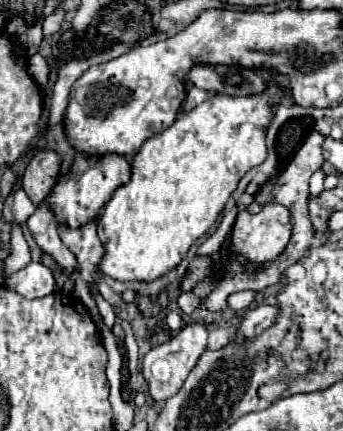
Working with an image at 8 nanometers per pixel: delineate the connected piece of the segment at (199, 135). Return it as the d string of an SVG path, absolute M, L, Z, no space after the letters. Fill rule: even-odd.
M265 90L263 94L257 94L257 96L213 96L209 98L207 102L203 102L201 106L197 106L195 110L191 112L183 112L179 114L179 118L167 128L163 130L159 136L153 136L149 138L141 150L135 154L135 158L131 160L131 180L123 186L119 186L111 200L105 204L105 208L101 210L101 216L97 220L97 236L105 248L105 254L99 262L99 270L105 274L105 276L111 276L113 280L121 280L121 282L153 282L157 278L161 278L163 274L167 274L169 270L173 270L187 254L187 250L203 236L207 234L207 230L217 222L219 218L219 212L225 208L229 196L233 194L233 190L237 188L239 180L243 178L243 174L247 170L251 170L253 166L259 166L265 158L267 158L267 148L265 148L265 128L269 126L269 116L273 116L271 112L271 102L269 102L269 90Z

